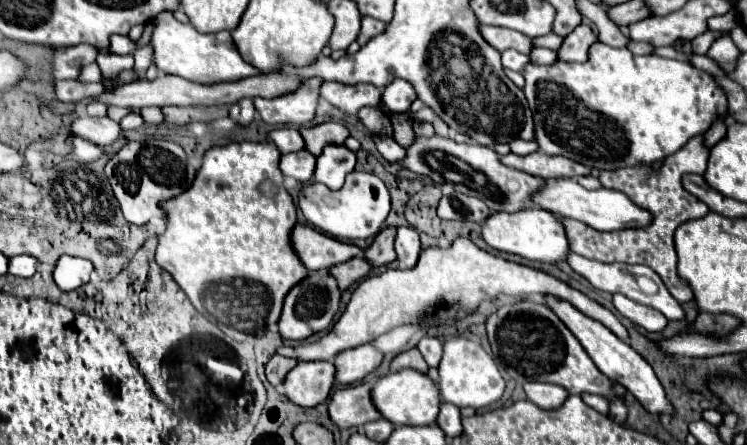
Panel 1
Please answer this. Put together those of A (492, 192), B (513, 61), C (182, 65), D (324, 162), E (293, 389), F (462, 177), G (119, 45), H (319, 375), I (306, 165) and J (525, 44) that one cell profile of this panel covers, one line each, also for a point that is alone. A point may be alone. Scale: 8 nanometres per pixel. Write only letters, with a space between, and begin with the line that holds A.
A F
B
C
D
E H
G
I
J

